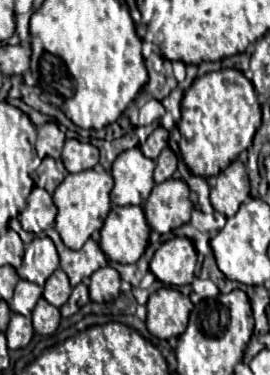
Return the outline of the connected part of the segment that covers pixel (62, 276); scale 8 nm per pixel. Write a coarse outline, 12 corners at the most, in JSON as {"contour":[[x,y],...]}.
{"contour":[[56,268],[46,280],[44,298],[60,306],[70,298],[66,272]]}

